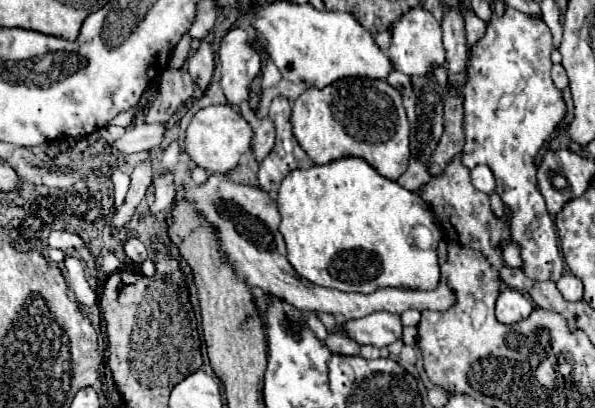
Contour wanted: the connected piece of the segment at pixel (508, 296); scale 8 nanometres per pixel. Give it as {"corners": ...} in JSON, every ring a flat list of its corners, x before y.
{"corners":[[505,288,495,304,495,316,503,324,515,324,519,320,525,320,533,310,533,304,517,290]]}

